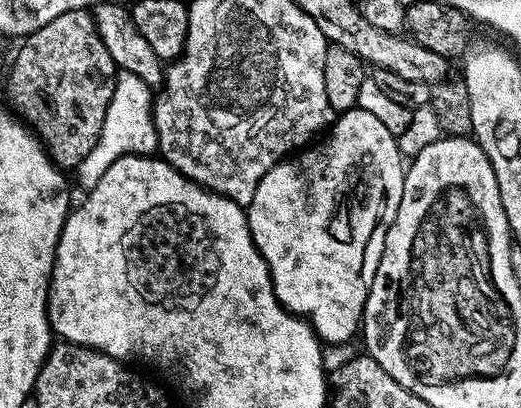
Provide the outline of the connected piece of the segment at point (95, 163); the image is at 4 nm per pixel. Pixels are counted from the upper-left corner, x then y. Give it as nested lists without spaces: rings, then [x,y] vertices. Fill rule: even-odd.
[[[122,70],[114,79],[112,100],[104,116],[104,128],[100,128],[100,140],[96,140],[96,148],[92,148],[92,152],[88,152],[88,156],[84,156],[84,160],[80,160],[76,167],[81,189],[87,191],[96,188],[96,180],[100,180],[100,176],[104,176],[104,172],[108,172],[108,168],[112,168],[116,160],[129,154],[150,156],[157,148],[158,137],[152,113],[152,87],[140,80],[140,76],[132,76],[132,72]]]

